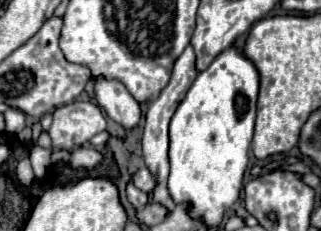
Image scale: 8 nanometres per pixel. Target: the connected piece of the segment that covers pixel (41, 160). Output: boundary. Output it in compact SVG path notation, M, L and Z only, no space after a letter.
M34 147L30 150L29 159L37 179L44 178L49 167L52 165L51 153L49 150L40 147Z

